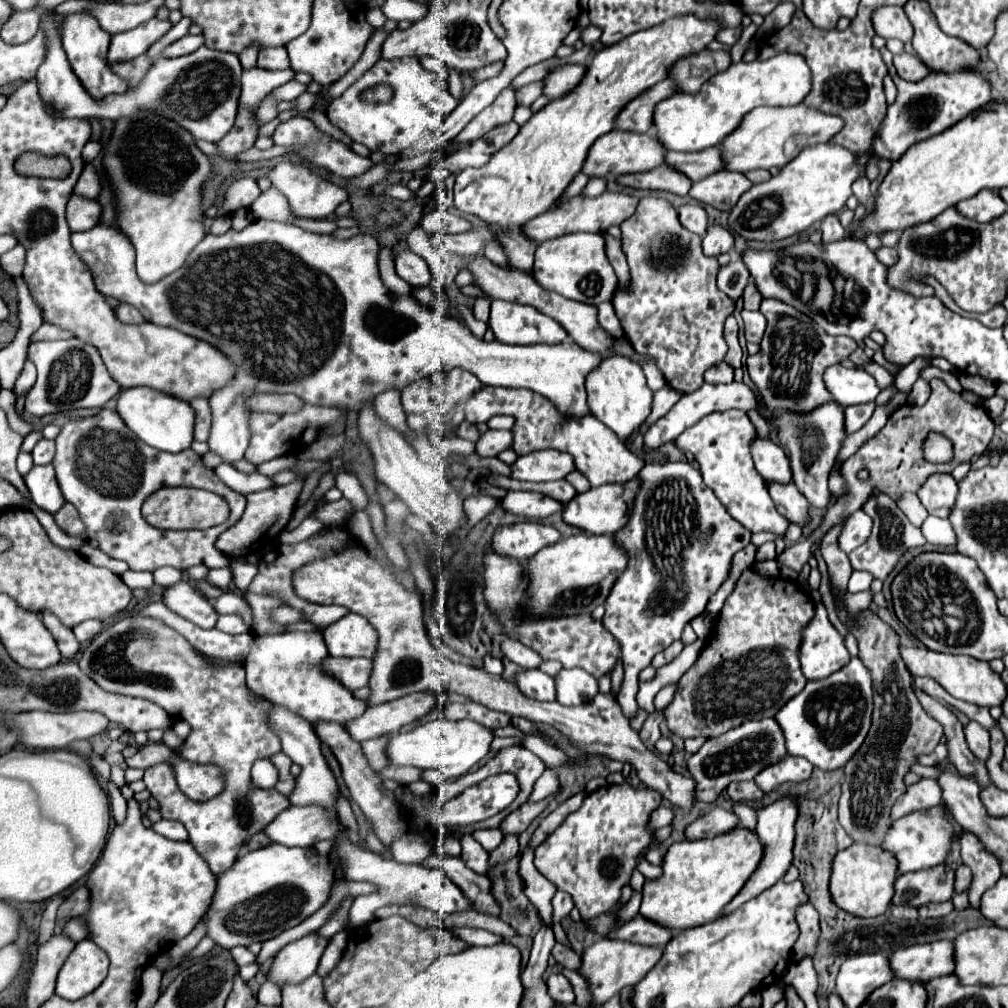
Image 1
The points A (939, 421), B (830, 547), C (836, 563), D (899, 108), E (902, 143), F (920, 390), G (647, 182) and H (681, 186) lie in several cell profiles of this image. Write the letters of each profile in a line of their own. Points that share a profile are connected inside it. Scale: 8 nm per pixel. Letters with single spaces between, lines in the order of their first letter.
A
B C
D E
F
G H

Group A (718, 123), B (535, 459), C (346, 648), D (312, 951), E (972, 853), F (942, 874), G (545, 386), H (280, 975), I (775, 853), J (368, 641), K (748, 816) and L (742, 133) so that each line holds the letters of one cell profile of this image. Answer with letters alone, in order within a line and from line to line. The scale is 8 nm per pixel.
A
B
C J
D H
E
F
G
I
K
L

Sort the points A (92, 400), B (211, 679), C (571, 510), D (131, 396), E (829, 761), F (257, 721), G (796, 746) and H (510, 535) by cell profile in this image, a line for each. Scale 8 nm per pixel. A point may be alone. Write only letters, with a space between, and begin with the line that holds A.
A
B F
C
D
E G
H

